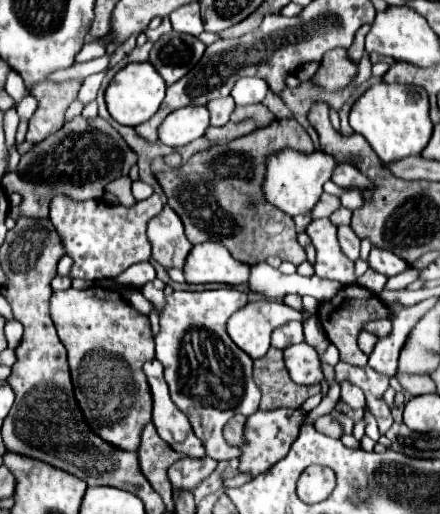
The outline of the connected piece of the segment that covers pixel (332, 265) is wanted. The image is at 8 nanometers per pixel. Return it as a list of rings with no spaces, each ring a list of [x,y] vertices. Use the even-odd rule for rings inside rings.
[[[330,219],[312,221],[306,233],[310,235],[312,245],[316,247],[316,275],[338,281],[342,285],[356,283],[354,263],[342,253],[336,239],[336,227],[330,223]]]

